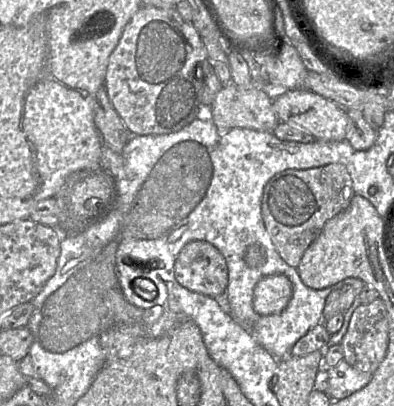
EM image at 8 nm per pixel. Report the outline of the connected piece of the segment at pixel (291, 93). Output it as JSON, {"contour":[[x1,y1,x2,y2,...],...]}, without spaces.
{"contour":[[289,89,273,100,273,108,280,122,310,132,319,141,343,141,348,130,347,110,335,102,306,89]]}

